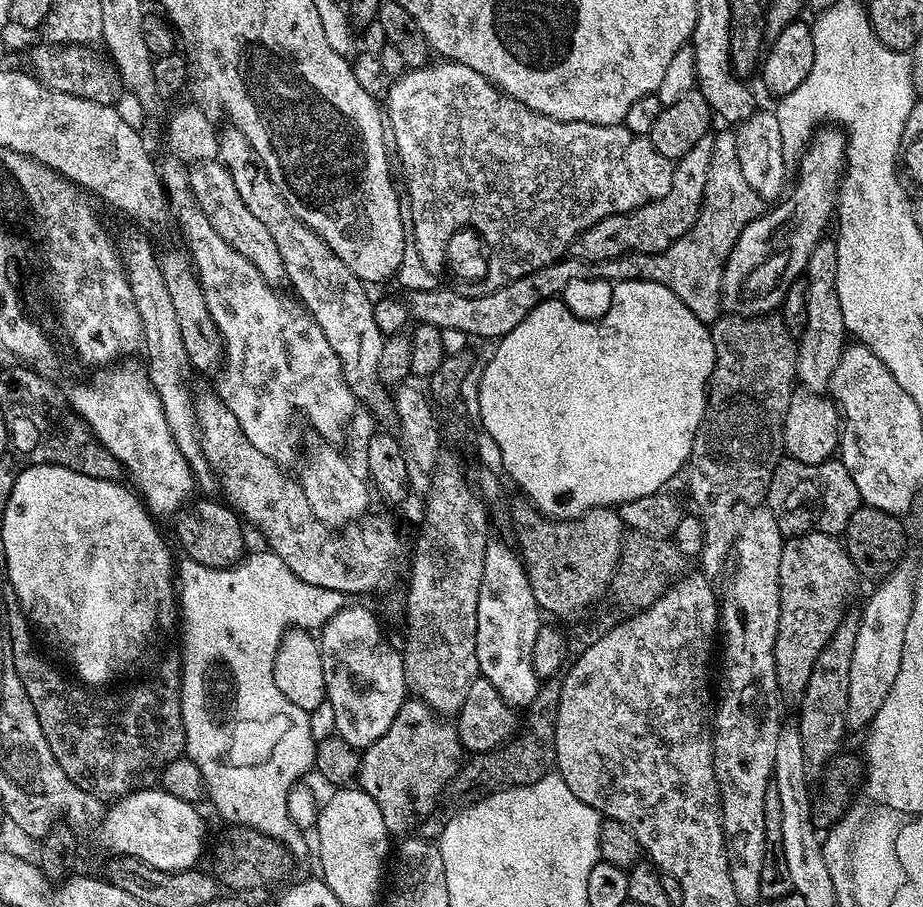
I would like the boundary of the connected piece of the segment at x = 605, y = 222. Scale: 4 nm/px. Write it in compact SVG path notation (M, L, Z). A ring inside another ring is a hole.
M707 135L695 142L684 157L675 161L674 182L663 198L641 203L633 212L607 216L602 218L602 222L594 222L594 226L590 226L572 243L571 255L591 266L619 256L665 252L670 246L674 246L678 238L692 229L700 213L706 194L706 180L710 178L711 153L712 136Z

